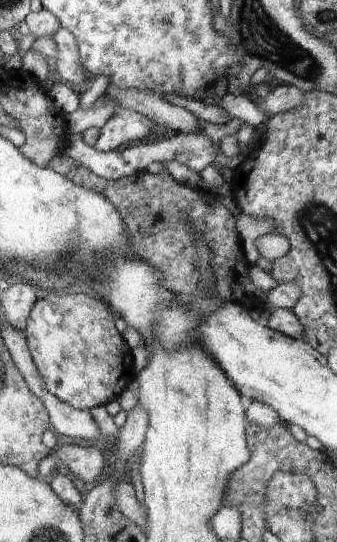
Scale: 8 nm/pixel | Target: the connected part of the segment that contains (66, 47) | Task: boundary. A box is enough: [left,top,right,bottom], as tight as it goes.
[53,25,91,94]

